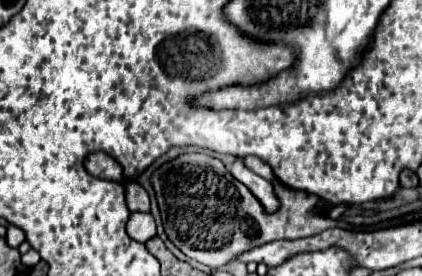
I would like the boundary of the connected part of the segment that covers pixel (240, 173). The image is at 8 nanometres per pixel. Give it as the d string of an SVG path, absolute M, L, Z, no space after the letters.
M242 159L234 161L234 165L230 167L230 173L252 191L252 195L260 201L260 205L264 207L266 213L276 213L280 209L280 201L278 201L278 197L274 193L272 183L266 181L266 179L262 179L262 177L258 177L250 169L246 169L244 163L242 163Z

